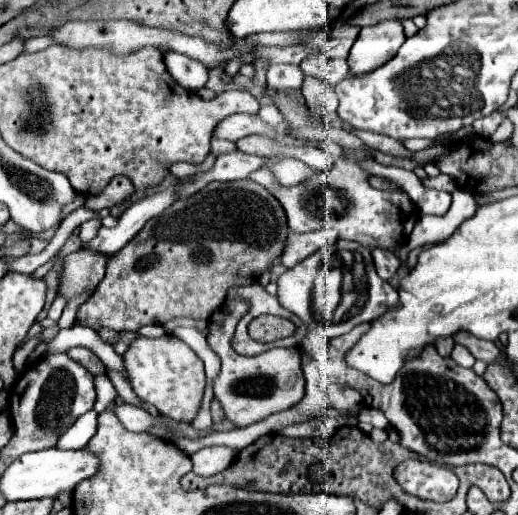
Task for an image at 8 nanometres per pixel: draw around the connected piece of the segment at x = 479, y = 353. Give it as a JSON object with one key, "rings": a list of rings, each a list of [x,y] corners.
{"rings":[[[458,331],[454,335],[454,341],[456,343],[462,343],[476,359],[484,361],[484,363],[492,363],[492,361],[498,361],[500,359],[500,349],[494,341],[484,341],[484,339],[478,339],[474,335],[470,335],[468,331]]]}

